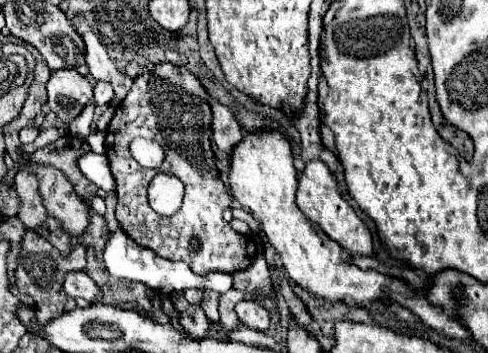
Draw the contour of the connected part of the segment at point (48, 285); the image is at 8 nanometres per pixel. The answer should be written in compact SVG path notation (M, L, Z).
M26 231L24 235L24 245L18 257L18 269L16 269L16 285L20 293L32 295L36 301L36 319L42 327L52 321L52 317L58 317L64 313L64 305L68 301L68 295L62 289L64 277L70 271L82 271L86 265L86 249L84 245L72 247L72 253L64 257L50 241L40 237L36 231Z

